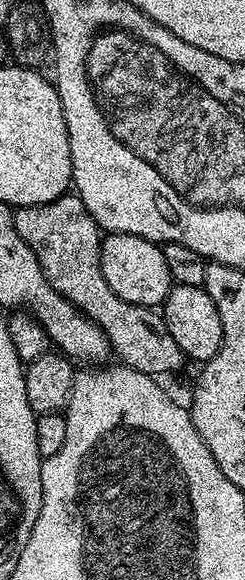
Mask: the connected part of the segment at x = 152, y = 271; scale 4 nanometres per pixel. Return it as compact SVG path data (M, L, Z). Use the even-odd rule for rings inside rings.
M107 233L103 237L100 248L100 272L104 272L108 288L112 288L112 292L116 292L120 300L128 300L128 304L137 306L161 307L172 285L162 246L131 234Z

